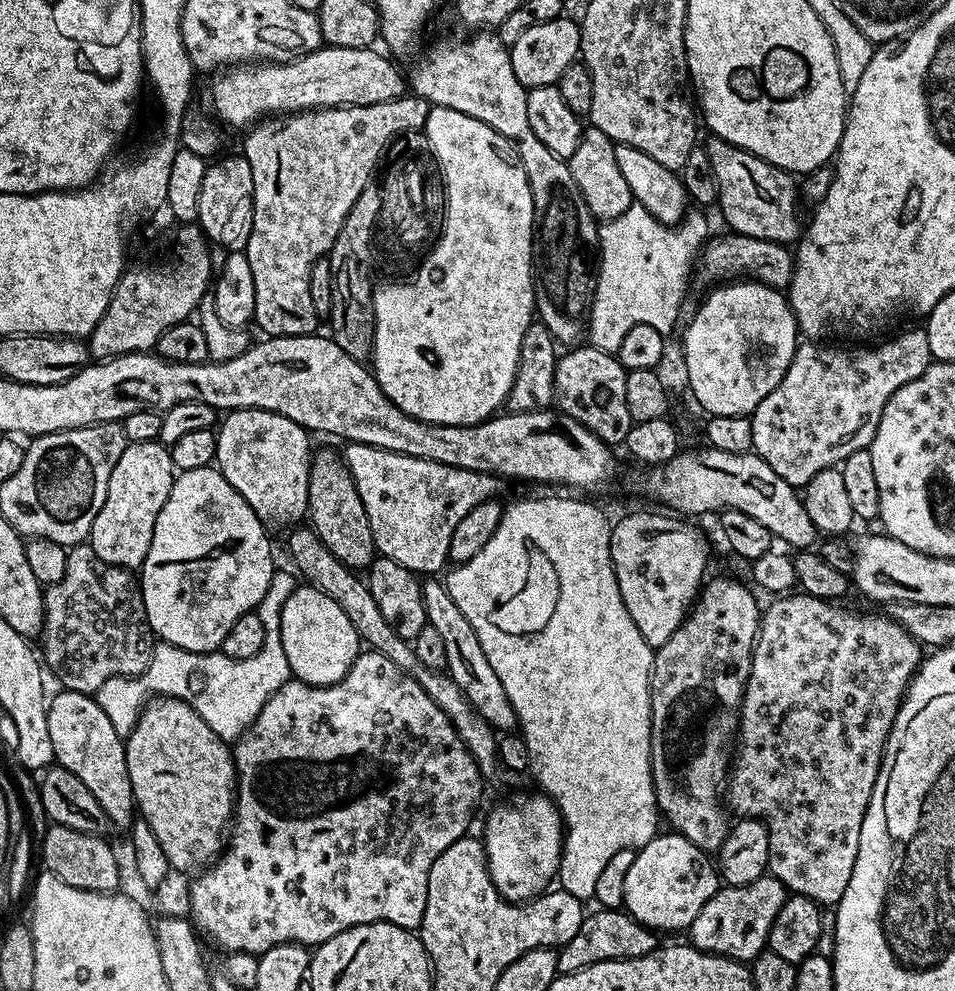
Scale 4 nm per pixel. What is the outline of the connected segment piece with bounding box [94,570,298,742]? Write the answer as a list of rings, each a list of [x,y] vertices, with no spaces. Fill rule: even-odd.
[[[273,571],[270,586],[266,586],[266,594],[262,594],[262,602],[255,609],[262,620],[264,641],[254,658],[231,660],[219,650],[191,652],[160,642],[153,647],[152,657],[142,675],[119,676],[110,678],[110,682],[102,682],[94,699],[98,706],[102,706],[102,710],[106,710],[106,718],[110,718],[110,726],[114,726],[118,735],[126,738],[131,734],[147,701],[158,696],[173,696],[189,704],[221,740],[239,740],[254,718],[258,718],[264,703],[292,676],[280,637],[282,606],[286,606],[286,598],[290,598],[290,594],[294,594],[298,587],[297,577],[289,572]]]

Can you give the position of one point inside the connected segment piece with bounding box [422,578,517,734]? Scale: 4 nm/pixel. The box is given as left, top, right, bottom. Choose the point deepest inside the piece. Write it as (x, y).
(465, 664)

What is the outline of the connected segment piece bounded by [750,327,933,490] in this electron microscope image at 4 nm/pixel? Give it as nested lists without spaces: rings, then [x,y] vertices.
[[[923,327],[914,328],[910,332],[904,332],[901,336],[896,336],[893,340],[886,341],[885,344],[874,345],[873,348],[827,348],[824,345],[827,343],[824,342],[804,343],[801,343],[797,347],[794,358],[790,362],[790,366],[786,370],[782,382],[778,382],[778,386],[774,386],[774,390],[770,390],[770,394],[766,394],[766,398],[762,398],[760,405],[750,413],[750,419],[752,421],[751,451],[755,455],[762,457],[766,462],[766,466],[770,466],[770,470],[774,470],[774,474],[778,474],[778,478],[782,478],[790,487],[797,490],[803,489],[804,485],[810,482],[810,478],[814,478],[814,474],[839,465],[850,454],[854,454],[863,448],[868,448],[871,445],[874,434],[878,430],[878,422],[882,418],[882,410],[886,406],[886,402],[899,388],[906,386],[906,382],[918,378],[927,370],[928,365],[933,363],[928,333]]]

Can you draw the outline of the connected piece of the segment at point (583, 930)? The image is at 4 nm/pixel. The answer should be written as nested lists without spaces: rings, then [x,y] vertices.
[[[596,910],[596,913],[585,915],[582,926],[578,926],[578,934],[570,938],[559,949],[556,958],[557,973],[577,972],[591,964],[606,962],[607,960],[629,960],[642,958],[646,954],[655,952],[658,947],[657,933],[640,924],[624,910]]]

